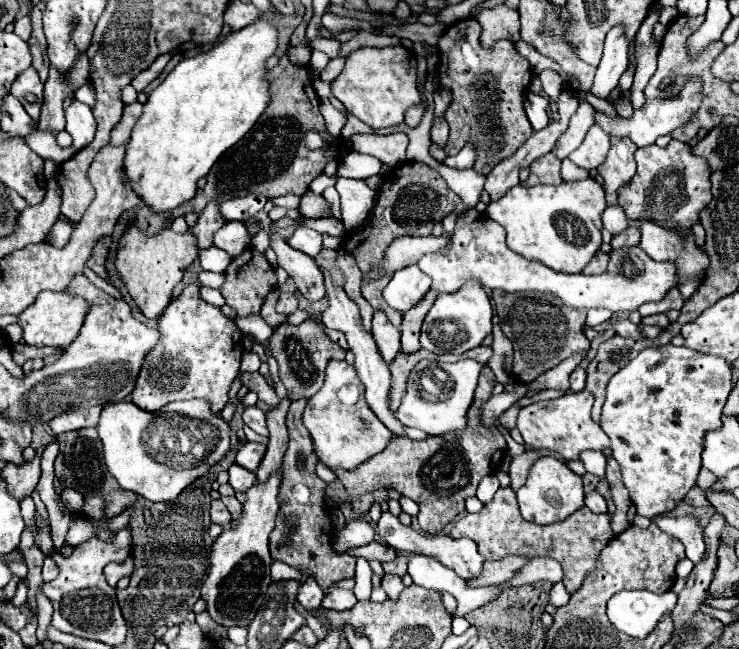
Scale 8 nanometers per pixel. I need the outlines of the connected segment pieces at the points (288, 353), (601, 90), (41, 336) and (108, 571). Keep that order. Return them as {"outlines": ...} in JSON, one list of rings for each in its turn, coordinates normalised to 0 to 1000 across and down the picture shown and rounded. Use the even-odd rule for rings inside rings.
{"outlines":[[[[414,493],[406,502],[392,502],[392,499],[379,499],[371,515],[365,518],[365,524],[360,527],[360,533],[365,536],[368,549],[376,555],[379,561],[379,586],[390,601],[390,610],[395,616],[401,613],[422,613],[436,589],[438,589],[438,567],[447,555],[465,555],[468,542],[449,527],[441,512],[438,502],[428,493]]],[[[834,40],[823,49],[823,55],[817,62],[817,86],[812,92],[812,102],[806,108],[804,129],[798,139],[806,151],[820,154],[823,145],[836,133],[839,117],[850,105],[853,71],[855,71],[855,65],[847,62],[842,40]]],[[[60,450],[49,459],[49,465],[43,471],[38,471],[24,487],[24,499],[30,505],[30,521],[35,530],[43,530],[43,533],[92,536],[97,530],[97,524],[103,524],[116,481],[119,481],[119,465],[106,456],[95,456],[92,450]]],[[[173,857],[165,869],[157,869],[157,866],[149,866],[143,875],[141,875],[141,888],[146,894],[149,903],[157,903],[157,897],[168,888],[176,888],[181,878],[181,860]]]]}

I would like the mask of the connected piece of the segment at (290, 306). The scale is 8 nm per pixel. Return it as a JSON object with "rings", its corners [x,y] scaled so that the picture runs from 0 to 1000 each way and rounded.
{"rings":[[[382,450],[379,459],[376,459],[376,468],[373,468],[373,481],[379,481],[379,484],[395,484],[401,475],[403,475],[401,456],[392,453],[392,450]]]}

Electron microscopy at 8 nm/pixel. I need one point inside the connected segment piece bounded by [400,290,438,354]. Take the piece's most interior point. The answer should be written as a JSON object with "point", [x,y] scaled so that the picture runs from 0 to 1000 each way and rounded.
{"point":[559,492]}

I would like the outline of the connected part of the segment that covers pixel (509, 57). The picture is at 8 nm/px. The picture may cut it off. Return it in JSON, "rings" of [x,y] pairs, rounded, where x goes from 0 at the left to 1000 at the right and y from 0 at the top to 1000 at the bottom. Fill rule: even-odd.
{"rings":[[[641,28],[604,43],[593,62],[593,120],[595,133],[612,139],[612,160],[604,169],[604,188],[609,191],[604,237],[614,240],[636,219],[647,231],[644,265],[660,268],[674,250],[690,243],[723,203],[709,176],[709,142],[714,142],[720,105],[690,62],[674,62],[666,74],[655,74],[650,68],[650,46]],[[631,68],[639,86],[644,86],[644,96],[631,96],[636,92],[628,80]]]}

